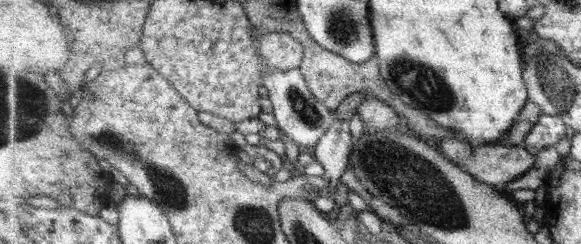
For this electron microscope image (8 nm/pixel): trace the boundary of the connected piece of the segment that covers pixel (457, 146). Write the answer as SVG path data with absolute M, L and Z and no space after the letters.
M445 138L438 145L441 152L457 163L463 170L468 171L477 180L491 185L496 189L505 187L510 182L527 174L537 162L537 157L528 148L512 144L490 144L474 147L469 141L457 138Z

